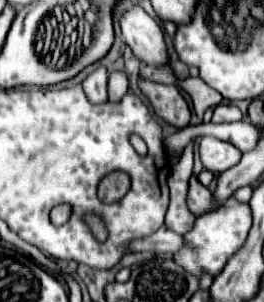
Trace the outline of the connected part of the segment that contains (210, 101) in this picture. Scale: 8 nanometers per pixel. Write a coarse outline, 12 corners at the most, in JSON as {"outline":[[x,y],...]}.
{"outline":[[186,78],[194,110],[203,118],[222,102],[222,94],[202,78]]}

